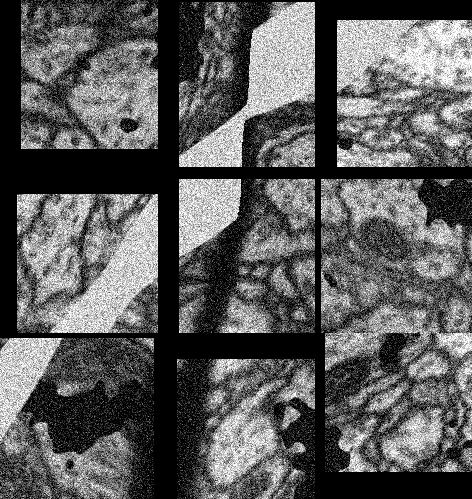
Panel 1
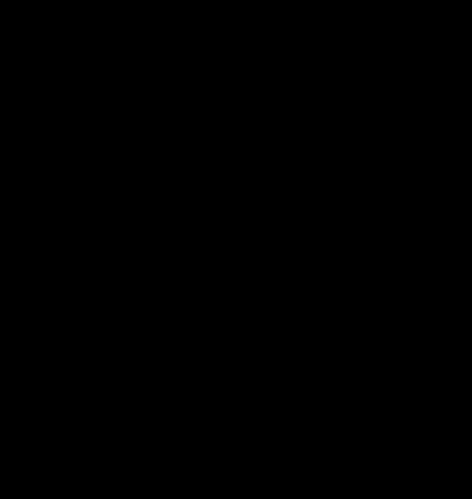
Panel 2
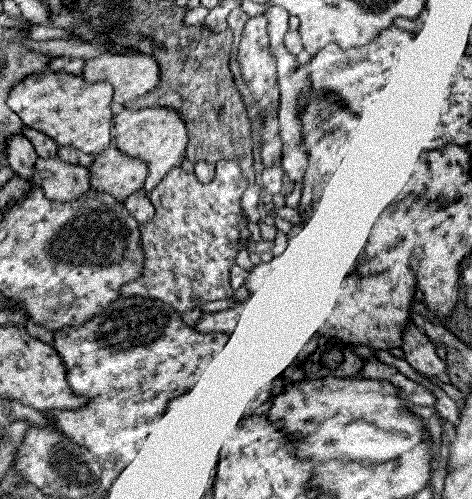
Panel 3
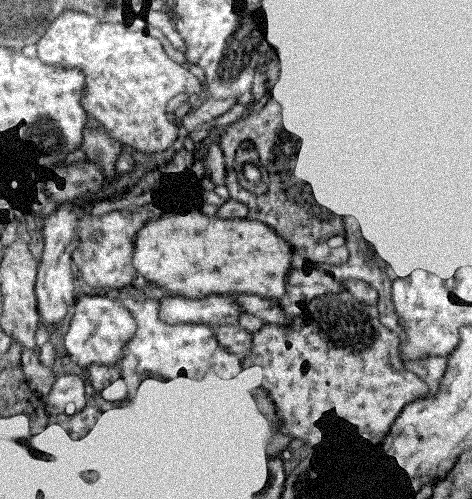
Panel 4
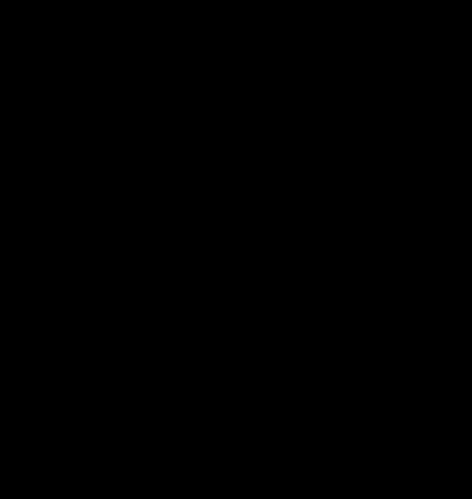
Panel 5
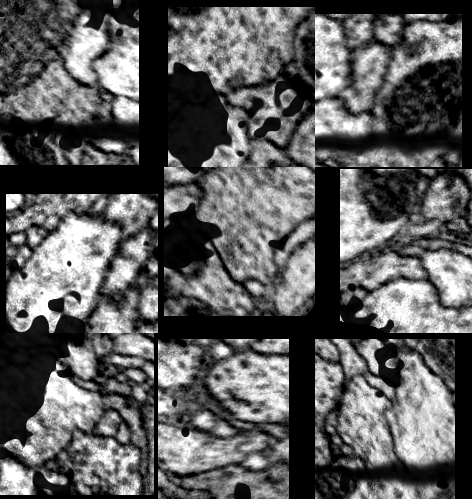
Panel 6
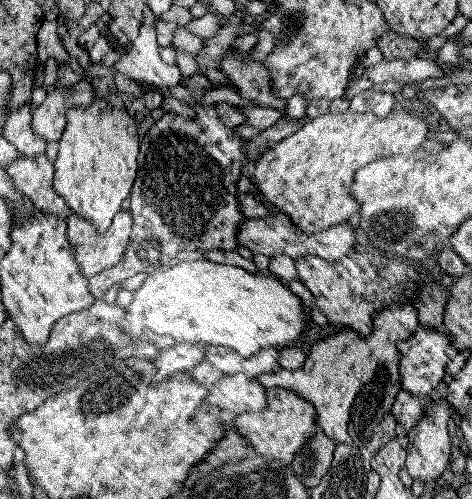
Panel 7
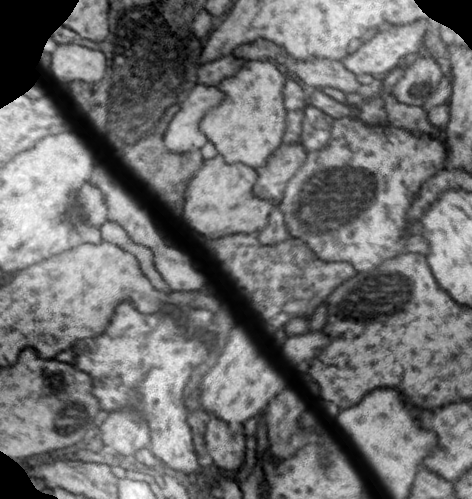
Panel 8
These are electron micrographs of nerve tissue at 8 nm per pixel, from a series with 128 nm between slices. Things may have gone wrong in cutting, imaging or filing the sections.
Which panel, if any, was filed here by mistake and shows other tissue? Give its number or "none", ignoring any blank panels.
none

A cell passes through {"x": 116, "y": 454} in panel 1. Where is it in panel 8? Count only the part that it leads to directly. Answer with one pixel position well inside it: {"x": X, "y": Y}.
{"x": 396, "y": 324}

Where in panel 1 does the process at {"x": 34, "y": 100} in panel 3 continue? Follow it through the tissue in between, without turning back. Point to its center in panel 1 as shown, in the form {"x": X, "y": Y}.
{"x": 134, "y": 106}

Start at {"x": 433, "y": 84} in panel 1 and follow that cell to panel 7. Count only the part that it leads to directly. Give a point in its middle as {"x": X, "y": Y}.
{"x": 416, "y": 8}

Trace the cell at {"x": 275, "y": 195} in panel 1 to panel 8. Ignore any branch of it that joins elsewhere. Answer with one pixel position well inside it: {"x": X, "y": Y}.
{"x": 51, "y": 308}

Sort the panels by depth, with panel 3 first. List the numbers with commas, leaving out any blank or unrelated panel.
3, 8, 6, 4, 7, 1

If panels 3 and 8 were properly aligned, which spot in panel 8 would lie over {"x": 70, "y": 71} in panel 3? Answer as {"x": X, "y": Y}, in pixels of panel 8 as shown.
{"x": 207, "y": 88}

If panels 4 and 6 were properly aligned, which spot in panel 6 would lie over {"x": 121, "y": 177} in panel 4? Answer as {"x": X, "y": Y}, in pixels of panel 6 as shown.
{"x": 121, "y": 457}

